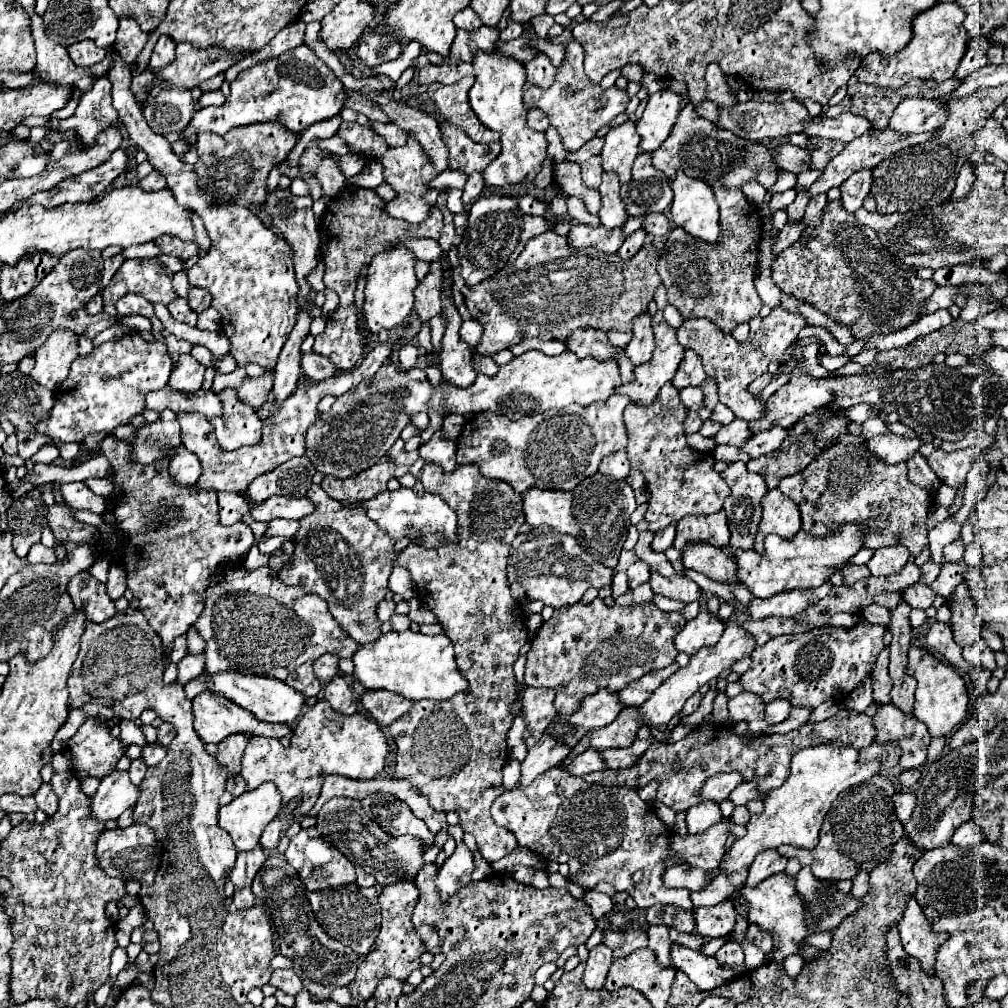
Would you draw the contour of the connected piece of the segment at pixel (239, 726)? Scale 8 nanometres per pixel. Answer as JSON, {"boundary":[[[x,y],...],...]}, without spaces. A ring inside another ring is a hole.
{"boundary":[[[204,691],[204,693],[196,695],[192,699],[192,703],[194,703],[194,729],[204,743],[220,743],[228,735],[240,733],[240,731],[256,733],[256,735],[264,735],[264,737],[274,737],[274,739],[282,739],[282,737],[292,733],[292,729],[286,727],[286,725],[272,725],[272,723],[258,721],[250,711],[244,711],[242,707],[236,707],[236,703],[232,703],[230,699],[226,701],[222,695],[208,695]]]}

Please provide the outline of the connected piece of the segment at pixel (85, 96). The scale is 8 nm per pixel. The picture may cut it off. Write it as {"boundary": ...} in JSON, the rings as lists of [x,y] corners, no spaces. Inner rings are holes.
{"boundary":[[[106,76],[96,77],[92,89],[80,95],[74,115],[62,119],[54,133],[74,129],[78,147],[92,147],[92,143],[96,143],[96,137],[102,131],[120,121],[116,119],[116,109],[112,107],[111,88],[112,84]]]}

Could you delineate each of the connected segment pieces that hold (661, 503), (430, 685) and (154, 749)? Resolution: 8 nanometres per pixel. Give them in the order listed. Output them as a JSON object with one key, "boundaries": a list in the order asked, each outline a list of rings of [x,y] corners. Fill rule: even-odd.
{"boundaries":[[[[666,383],[654,402],[648,406],[630,403],[624,409],[624,425],[628,433],[628,457],[632,469],[638,469],[646,477],[646,489],[650,491],[646,521],[650,531],[664,529],[672,521],[680,521],[686,515],[710,515],[722,509],[728,495],[724,479],[712,469],[714,457],[692,451],[686,445],[682,421],[686,407],[682,405],[676,387]]],[[[384,633],[376,643],[358,645],[358,651],[352,655],[354,673],[352,677],[360,681],[366,689],[386,689],[398,695],[404,695],[410,701],[420,699],[450,699],[452,695],[466,691],[468,681],[460,675],[454,661],[454,647],[446,635],[428,637],[422,633]]],[[[150,743],[142,749],[142,761],[148,765],[148,767],[154,767],[158,765],[166,755],[166,747],[158,745],[158,743]]]]}

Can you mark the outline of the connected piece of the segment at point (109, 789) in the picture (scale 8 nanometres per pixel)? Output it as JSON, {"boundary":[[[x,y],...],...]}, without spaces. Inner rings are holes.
{"boundary":[[[112,771],[100,781],[100,787],[92,797],[92,815],[100,821],[118,819],[128,807],[134,807],[138,795],[140,787],[130,783],[126,771]]]}

